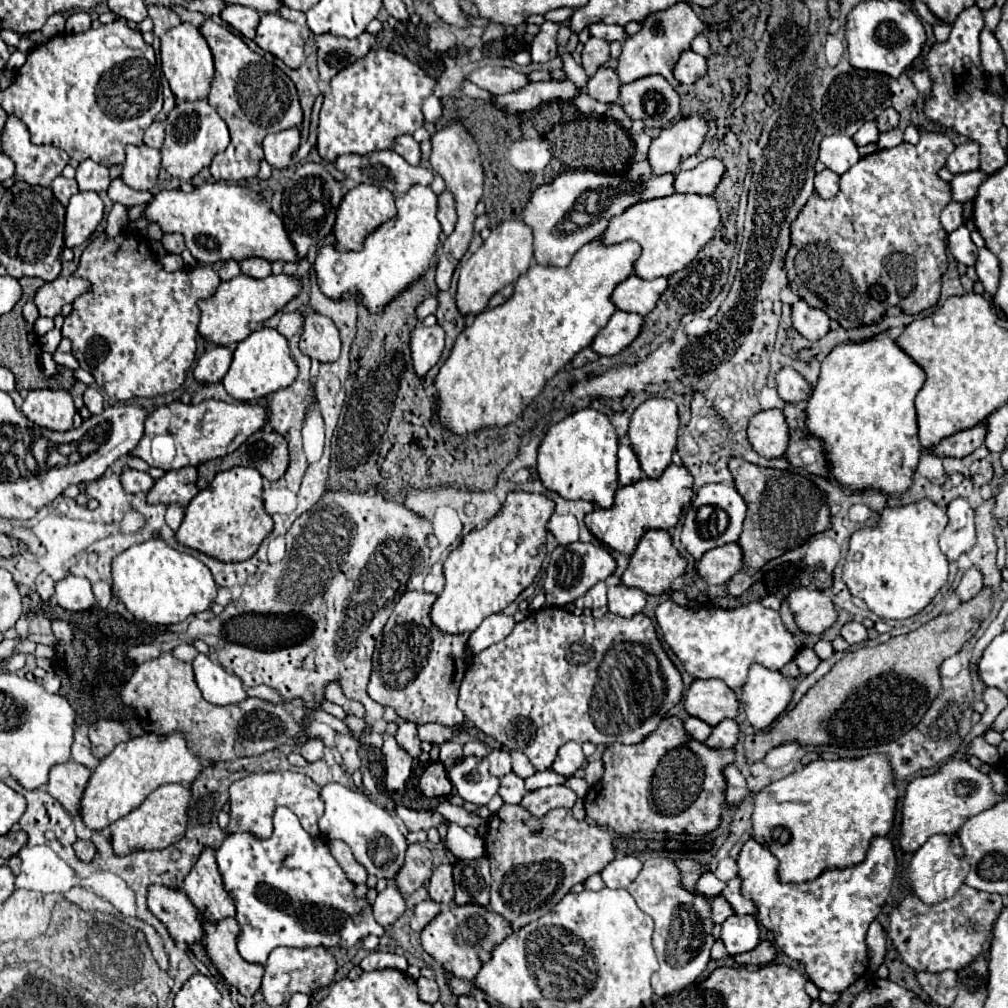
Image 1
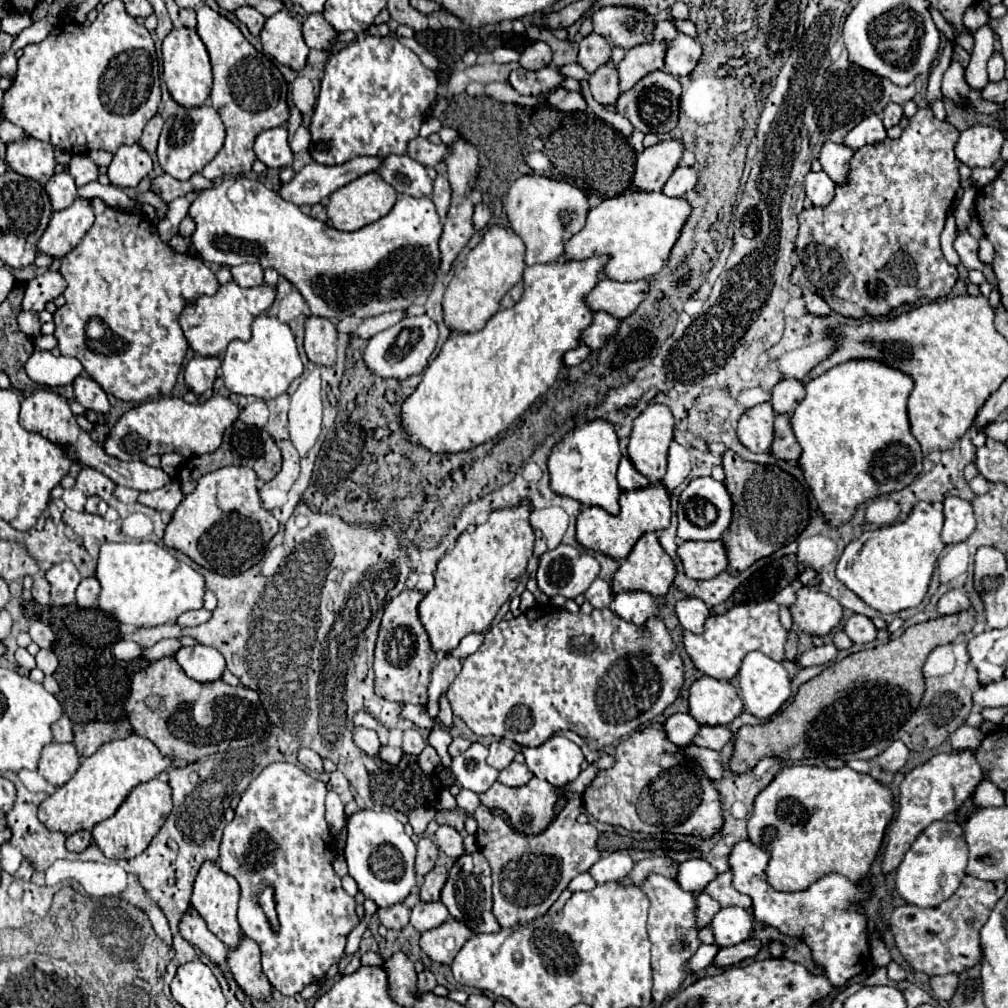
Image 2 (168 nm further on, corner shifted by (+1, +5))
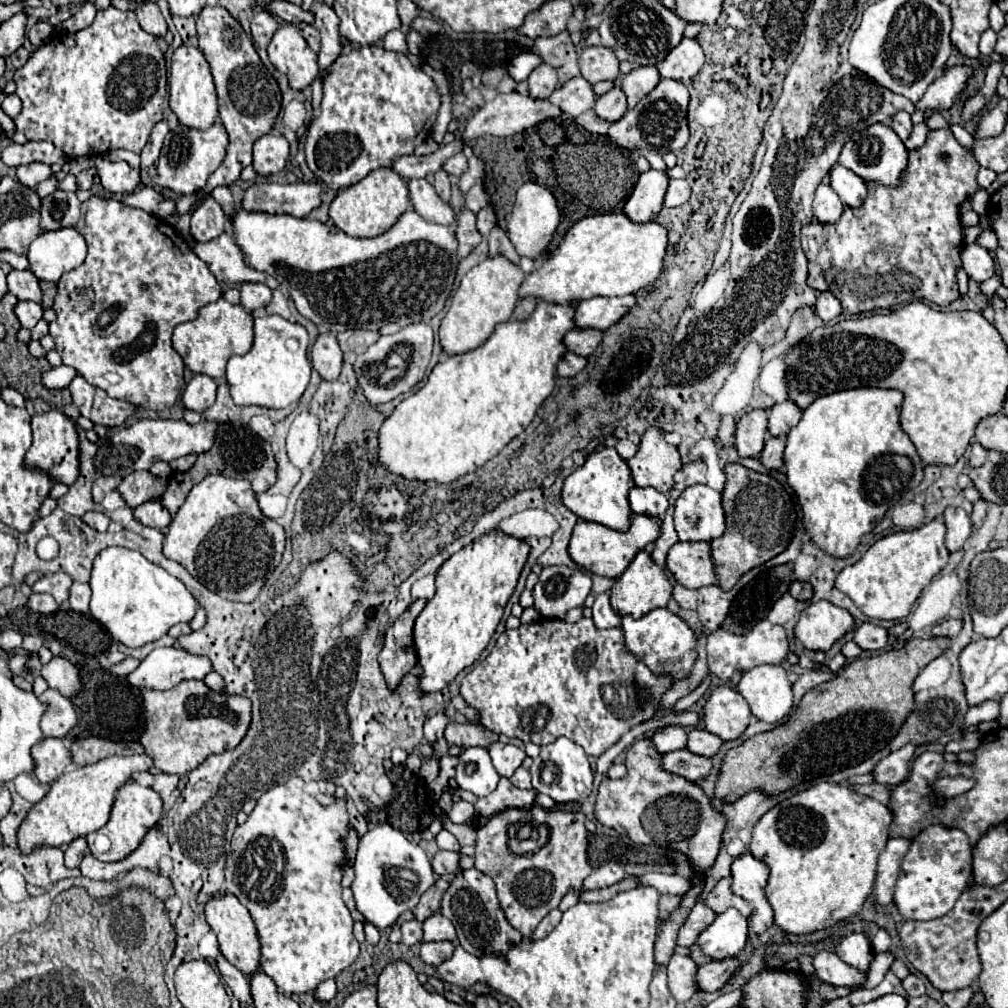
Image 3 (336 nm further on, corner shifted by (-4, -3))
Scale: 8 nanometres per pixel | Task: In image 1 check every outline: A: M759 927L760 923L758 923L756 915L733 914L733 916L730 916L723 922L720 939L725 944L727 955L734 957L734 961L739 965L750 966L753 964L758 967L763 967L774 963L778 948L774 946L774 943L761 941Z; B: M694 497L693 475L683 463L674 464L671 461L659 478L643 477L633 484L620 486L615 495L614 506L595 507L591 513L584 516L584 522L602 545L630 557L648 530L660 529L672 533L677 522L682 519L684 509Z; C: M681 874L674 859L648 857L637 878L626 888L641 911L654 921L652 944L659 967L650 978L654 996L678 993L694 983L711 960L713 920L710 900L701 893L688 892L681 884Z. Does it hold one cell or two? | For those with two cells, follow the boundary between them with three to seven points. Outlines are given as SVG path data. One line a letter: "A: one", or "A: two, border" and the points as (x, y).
A: two, border (761, 941), (751, 949), (738, 953), (734, 957)
B: one
C: one

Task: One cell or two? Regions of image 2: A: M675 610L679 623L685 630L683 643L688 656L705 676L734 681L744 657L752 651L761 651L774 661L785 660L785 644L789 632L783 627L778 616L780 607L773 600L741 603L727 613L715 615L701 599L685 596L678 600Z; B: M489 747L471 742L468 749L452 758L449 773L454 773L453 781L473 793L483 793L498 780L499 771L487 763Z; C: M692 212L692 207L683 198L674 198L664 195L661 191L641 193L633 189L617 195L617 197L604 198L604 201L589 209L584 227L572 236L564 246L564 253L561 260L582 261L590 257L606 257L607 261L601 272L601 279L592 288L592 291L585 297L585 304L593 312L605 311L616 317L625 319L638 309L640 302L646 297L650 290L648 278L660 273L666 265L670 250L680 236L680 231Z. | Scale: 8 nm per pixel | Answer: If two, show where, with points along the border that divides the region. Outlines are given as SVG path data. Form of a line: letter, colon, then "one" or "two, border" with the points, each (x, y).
A: two, border (712, 613), (705, 620), (704, 628), (700, 634), (685, 631)
B: one
C: two, border (602, 277), (621, 282), (638, 279), (647, 280)

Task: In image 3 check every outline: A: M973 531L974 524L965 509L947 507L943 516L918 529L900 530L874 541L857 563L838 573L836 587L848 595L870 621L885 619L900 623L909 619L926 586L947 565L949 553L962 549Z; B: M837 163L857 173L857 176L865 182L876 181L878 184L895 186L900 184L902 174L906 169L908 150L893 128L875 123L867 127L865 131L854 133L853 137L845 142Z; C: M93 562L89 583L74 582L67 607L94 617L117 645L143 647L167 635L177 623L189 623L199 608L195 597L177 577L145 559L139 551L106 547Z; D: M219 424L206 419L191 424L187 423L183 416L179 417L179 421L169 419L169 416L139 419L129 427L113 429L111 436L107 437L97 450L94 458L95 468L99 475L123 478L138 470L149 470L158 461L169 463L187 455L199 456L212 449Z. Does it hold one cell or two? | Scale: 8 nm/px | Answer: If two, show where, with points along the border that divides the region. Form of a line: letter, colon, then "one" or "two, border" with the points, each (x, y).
A: two, border (943, 515), (946, 530), (944, 544), (949, 552)
B: one
C: two, border (89, 583), (91, 589), (89, 614)
D: one

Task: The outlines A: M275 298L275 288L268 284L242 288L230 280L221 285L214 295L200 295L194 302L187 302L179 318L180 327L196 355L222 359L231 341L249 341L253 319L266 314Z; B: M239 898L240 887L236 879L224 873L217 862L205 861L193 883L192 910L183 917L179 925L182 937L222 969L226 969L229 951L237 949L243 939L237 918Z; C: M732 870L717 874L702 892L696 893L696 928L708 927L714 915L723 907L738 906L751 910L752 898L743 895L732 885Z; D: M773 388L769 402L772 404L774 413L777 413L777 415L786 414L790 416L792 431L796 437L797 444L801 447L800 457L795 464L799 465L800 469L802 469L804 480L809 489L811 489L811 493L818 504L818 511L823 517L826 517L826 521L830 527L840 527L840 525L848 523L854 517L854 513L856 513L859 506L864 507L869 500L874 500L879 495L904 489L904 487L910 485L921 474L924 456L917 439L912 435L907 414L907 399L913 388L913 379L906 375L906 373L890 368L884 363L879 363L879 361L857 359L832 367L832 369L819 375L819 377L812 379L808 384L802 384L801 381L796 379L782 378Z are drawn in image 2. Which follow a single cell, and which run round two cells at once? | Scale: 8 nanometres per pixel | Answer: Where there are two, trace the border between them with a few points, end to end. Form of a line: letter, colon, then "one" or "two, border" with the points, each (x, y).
A: one
B: two, border (192, 909), (204, 921), (207, 928), (229, 950)
C: two, border (703, 892), (711, 896), (721, 907)
D: two, border (805, 384), (804, 395), (790, 416)

